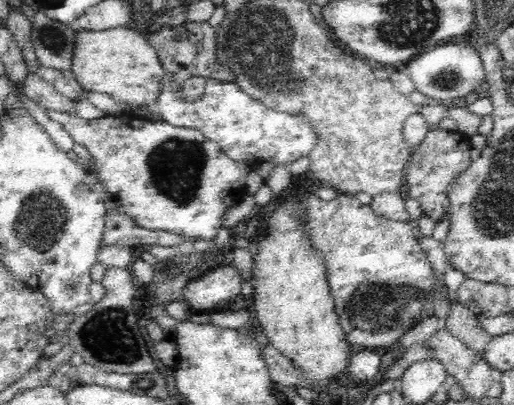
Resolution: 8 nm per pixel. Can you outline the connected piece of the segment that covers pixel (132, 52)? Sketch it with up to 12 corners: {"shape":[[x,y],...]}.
{"shape":[[77,28],[84,91],[154,104],[165,72],[137,28]]}

